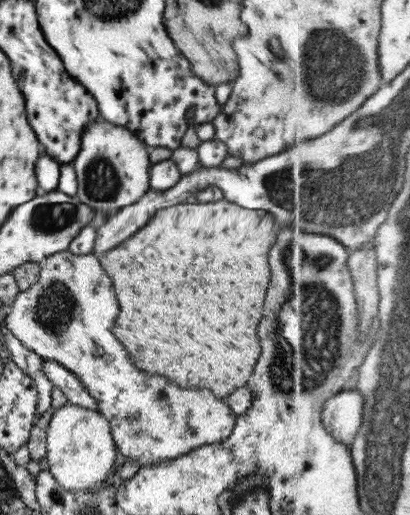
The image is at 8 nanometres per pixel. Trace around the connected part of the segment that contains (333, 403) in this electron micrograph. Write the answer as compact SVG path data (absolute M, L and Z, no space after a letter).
M357 388L339 392L329 398L323 412L324 426L342 443L352 446L362 428L365 400Z

